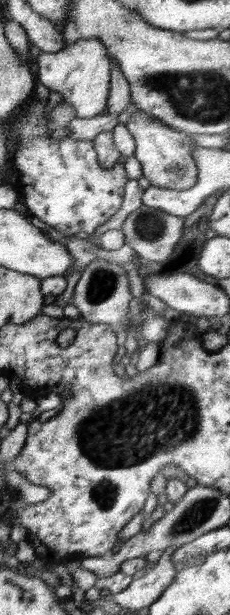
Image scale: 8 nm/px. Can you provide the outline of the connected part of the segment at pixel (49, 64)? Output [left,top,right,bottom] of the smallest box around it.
[35,38,111,118]

